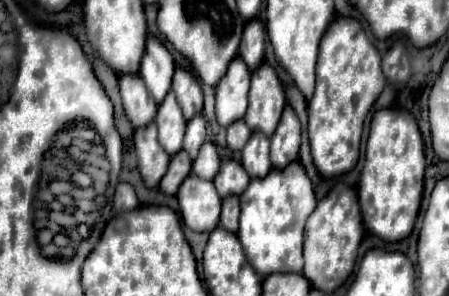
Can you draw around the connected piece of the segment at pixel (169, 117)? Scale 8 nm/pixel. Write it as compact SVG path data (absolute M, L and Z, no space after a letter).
M170 90L164 98L164 102L158 106L156 114L156 124L158 124L158 136L160 136L160 146L174 156L182 148L182 138L184 138L184 114L182 108L176 100L176 94Z

